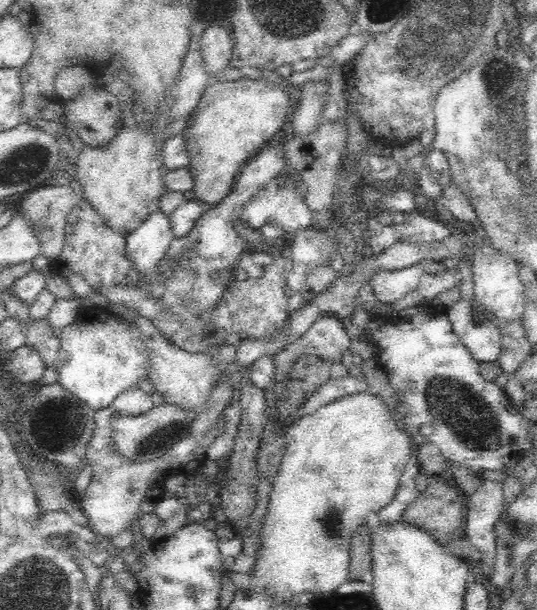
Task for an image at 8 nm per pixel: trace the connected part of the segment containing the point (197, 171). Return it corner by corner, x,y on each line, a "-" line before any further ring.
264,79
214,81
206,87
198,107
190,113
186,133
186,149
190,155
190,173
194,179
194,193
200,203
216,205
232,191
234,173
246,165
258,151
272,143
282,127
292,117
294,109
286,85
274,85

